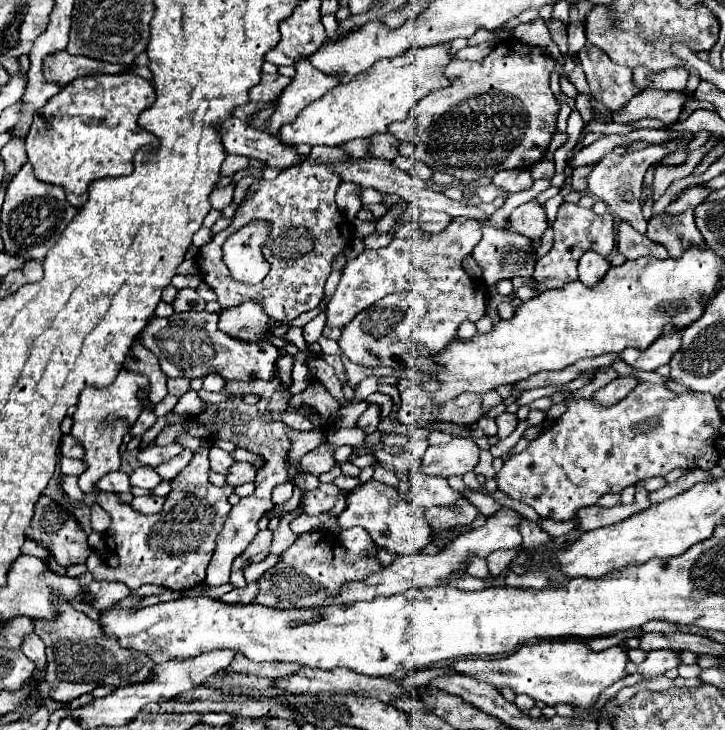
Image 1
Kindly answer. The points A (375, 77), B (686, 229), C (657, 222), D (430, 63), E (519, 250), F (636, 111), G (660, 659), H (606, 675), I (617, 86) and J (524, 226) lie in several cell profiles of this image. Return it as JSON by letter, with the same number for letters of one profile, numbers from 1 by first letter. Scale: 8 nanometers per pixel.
{"A":1,"B":2,"C":2,"D":1,"E":3,"F":4,"G":5,"H":6,"I":7,"J":8}

